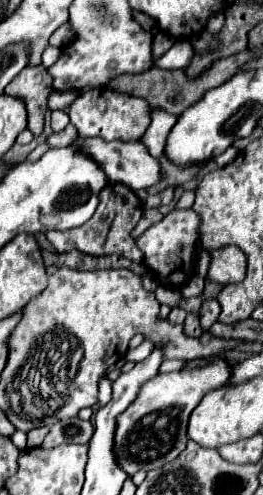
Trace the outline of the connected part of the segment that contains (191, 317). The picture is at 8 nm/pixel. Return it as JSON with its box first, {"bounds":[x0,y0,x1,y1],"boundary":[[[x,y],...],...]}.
{"bounds":[185,313,203,337],"boundary":[[[189,313],[185,323],[185,335],[191,335],[191,337],[201,337],[203,335],[203,329],[201,329],[201,323],[199,323],[199,317],[195,313]]]}

